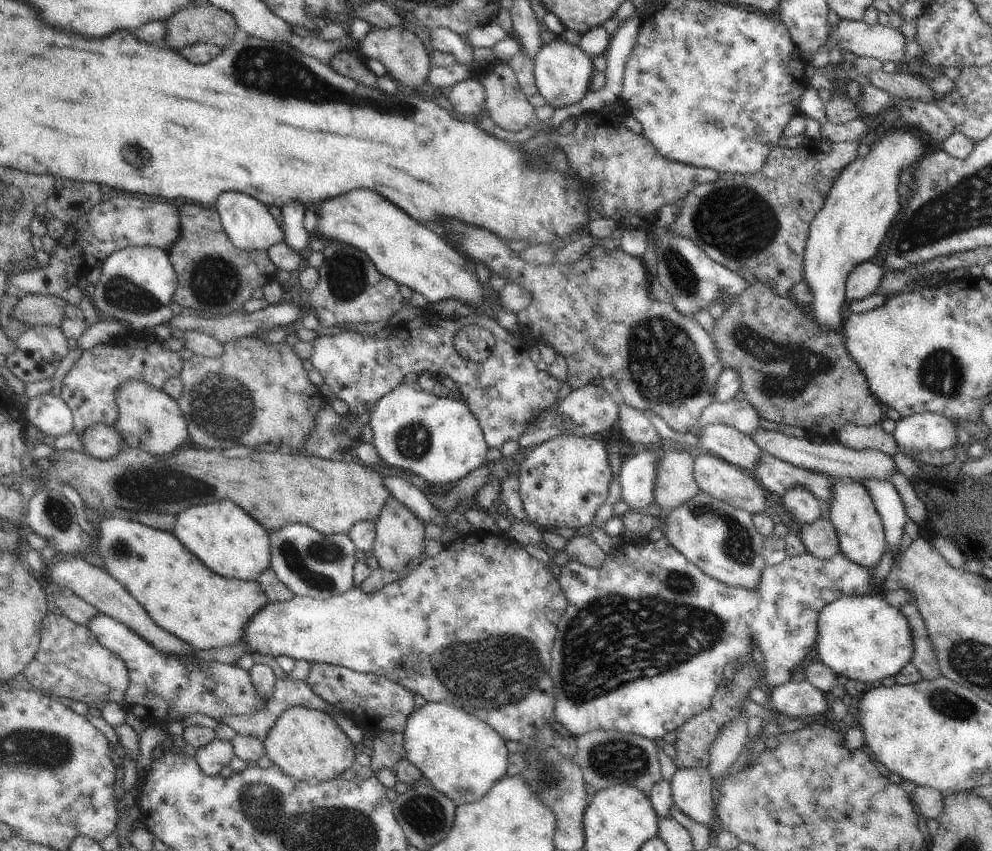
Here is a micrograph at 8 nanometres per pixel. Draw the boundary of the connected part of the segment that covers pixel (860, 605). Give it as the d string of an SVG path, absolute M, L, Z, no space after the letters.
M882 594L839 598L822 609L818 626L816 649L820 660L837 677L877 686L884 678L895 677L914 656L914 640L906 616L887 604Z

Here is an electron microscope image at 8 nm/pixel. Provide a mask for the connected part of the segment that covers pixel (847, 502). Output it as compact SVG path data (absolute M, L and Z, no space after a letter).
M834 480L832 498L827 504L830 510L829 520L837 530L841 552L860 566L876 568L881 563L880 558L889 548L882 518L872 502L872 496L862 486L862 482L853 480L853 482L844 484L844 482Z

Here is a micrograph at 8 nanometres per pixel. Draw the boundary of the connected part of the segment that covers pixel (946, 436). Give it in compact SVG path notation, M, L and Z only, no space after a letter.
M933 412L902 417L896 424L893 436L900 449L912 452L949 450L958 444L958 425L946 416Z

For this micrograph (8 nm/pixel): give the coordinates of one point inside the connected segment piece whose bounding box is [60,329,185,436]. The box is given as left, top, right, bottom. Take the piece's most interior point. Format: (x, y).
(89, 388)

